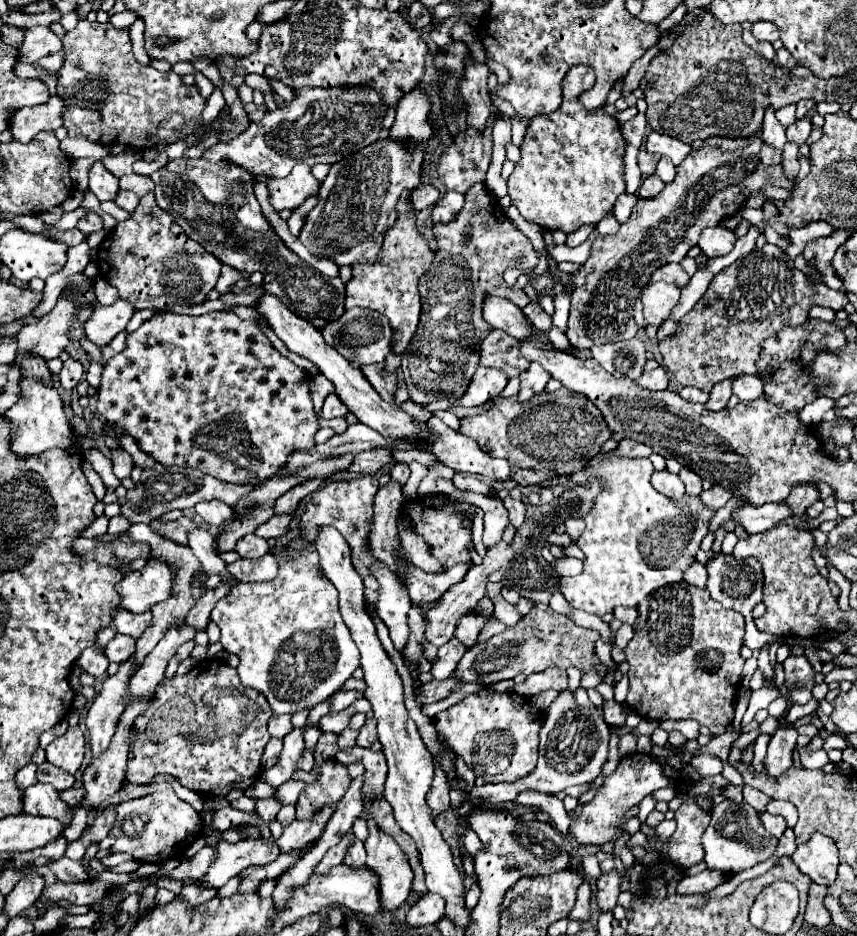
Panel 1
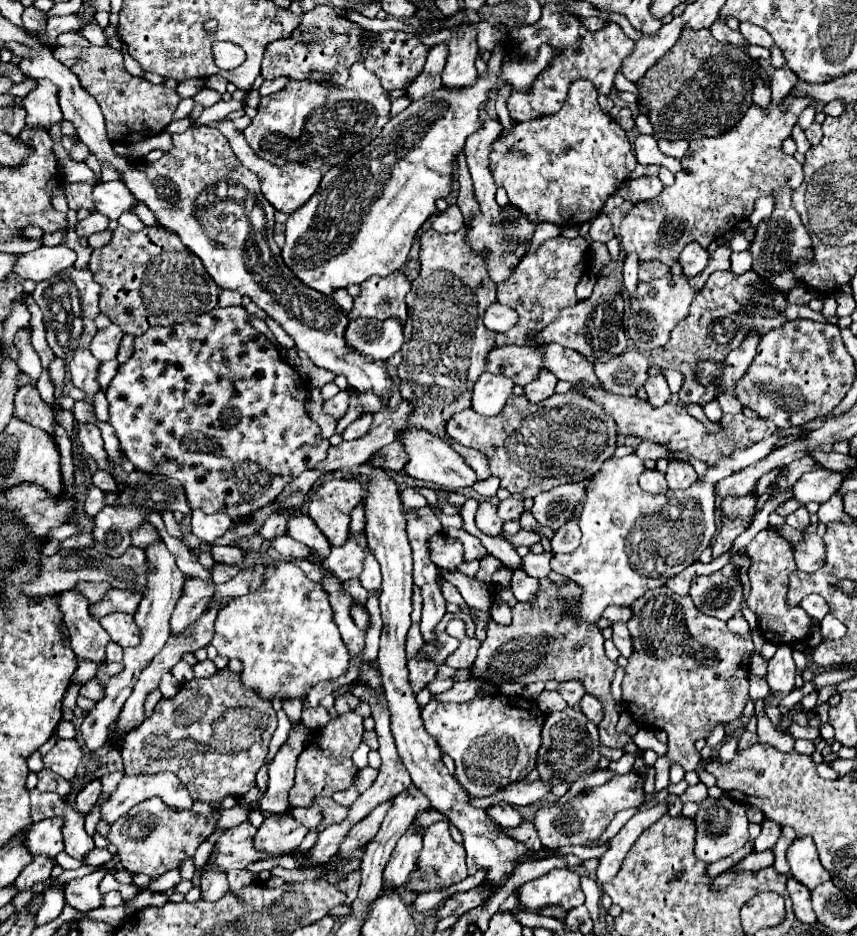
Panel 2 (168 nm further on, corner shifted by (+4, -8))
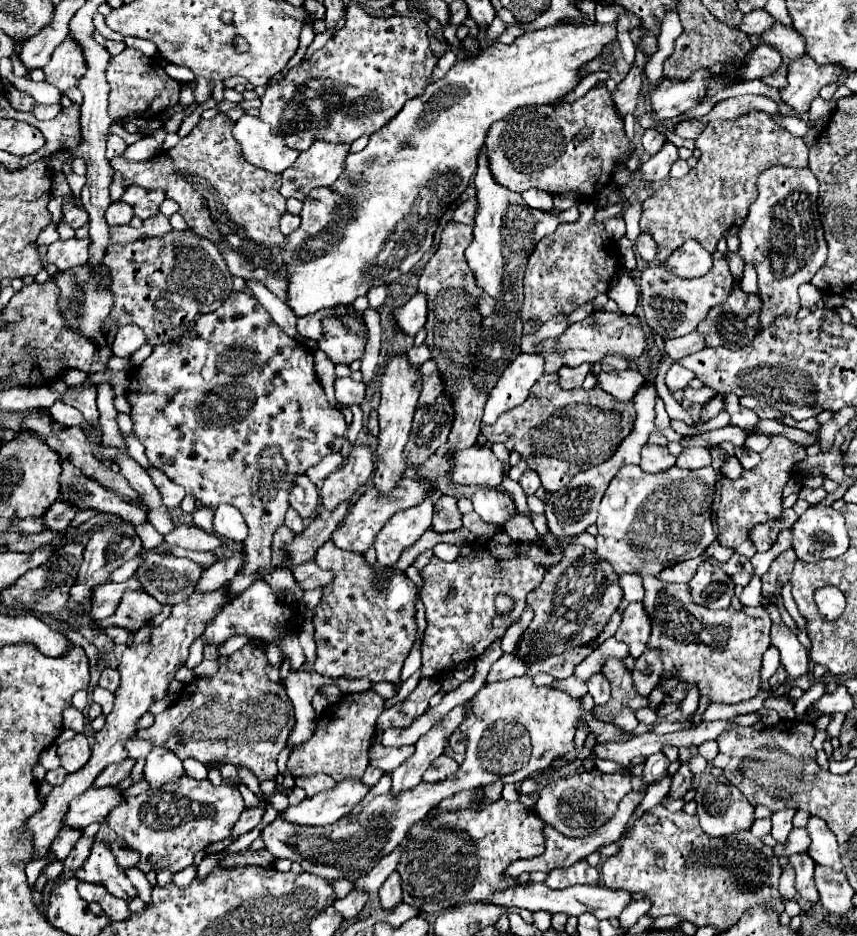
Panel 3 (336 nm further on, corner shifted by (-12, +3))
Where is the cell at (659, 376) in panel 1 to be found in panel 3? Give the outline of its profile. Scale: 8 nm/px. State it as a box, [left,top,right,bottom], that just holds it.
[666,363,694,391]

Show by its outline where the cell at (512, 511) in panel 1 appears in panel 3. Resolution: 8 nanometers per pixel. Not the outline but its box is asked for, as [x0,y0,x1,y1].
[518,469,540,495]

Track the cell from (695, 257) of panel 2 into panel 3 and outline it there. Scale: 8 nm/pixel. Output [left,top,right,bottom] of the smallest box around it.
[666,239,712,279]

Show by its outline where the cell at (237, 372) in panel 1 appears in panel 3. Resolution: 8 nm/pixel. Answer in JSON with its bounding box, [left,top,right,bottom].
[128,291,346,593]

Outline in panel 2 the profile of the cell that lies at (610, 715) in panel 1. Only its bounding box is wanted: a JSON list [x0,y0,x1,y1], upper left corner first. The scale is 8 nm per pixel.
[580,696,602,724]

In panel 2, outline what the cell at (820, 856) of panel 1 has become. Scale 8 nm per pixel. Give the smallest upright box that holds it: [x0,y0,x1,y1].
[788,836,830,890]

